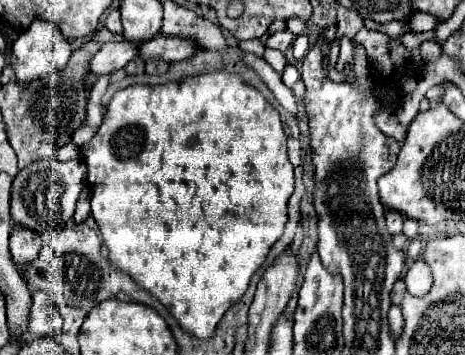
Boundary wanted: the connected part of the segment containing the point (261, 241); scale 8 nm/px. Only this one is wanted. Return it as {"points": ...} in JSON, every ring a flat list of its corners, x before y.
{"points":[[224,69,192,75,184,81,168,81,160,85,130,85,114,93,102,125,96,129,94,137,80,149,80,153,88,167,86,181,92,191,92,217,96,219,102,241,110,251,108,257,112,267,128,273,136,285,144,287,148,293,160,299,180,321,184,331,200,339,208,339,214,333,218,321,224,317,224,313,242,299,242,295,248,289,250,277,264,263,270,247,280,239,288,221,286,205,294,191,294,167,288,161,286,135,278,111,264,99,264,95,258,89,246,85,240,75,228,73]]}

